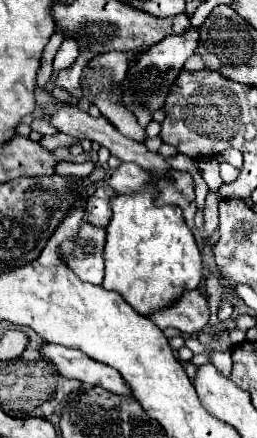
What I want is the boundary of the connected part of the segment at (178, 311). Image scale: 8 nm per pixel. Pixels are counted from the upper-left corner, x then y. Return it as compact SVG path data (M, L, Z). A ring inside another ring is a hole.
M198 289L194 291L184 291L180 299L176 299L172 305L154 311L148 315L160 329L174 327L180 329L182 333L194 333L202 331L208 323L210 311L206 303L206 295L200 293Z

